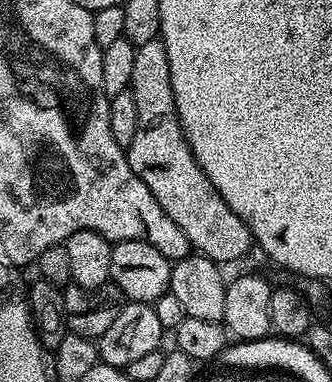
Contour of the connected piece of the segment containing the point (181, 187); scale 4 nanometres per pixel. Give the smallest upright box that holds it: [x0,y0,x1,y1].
[125,38,253,264]

